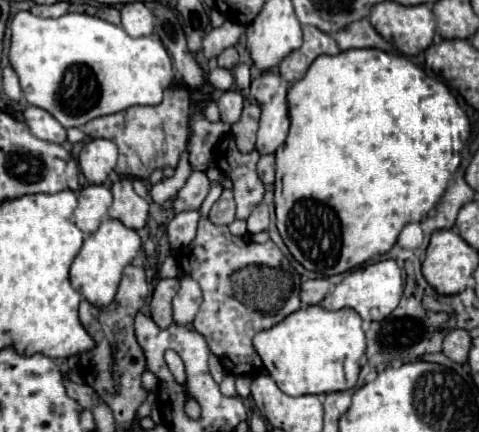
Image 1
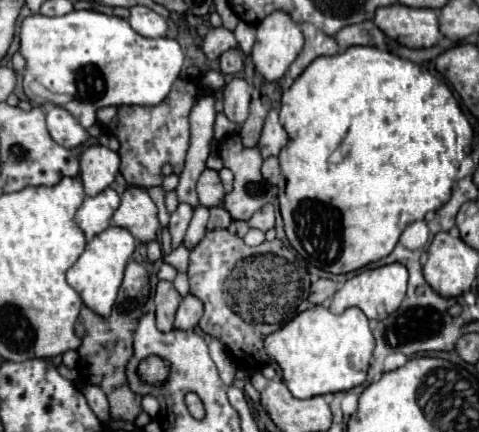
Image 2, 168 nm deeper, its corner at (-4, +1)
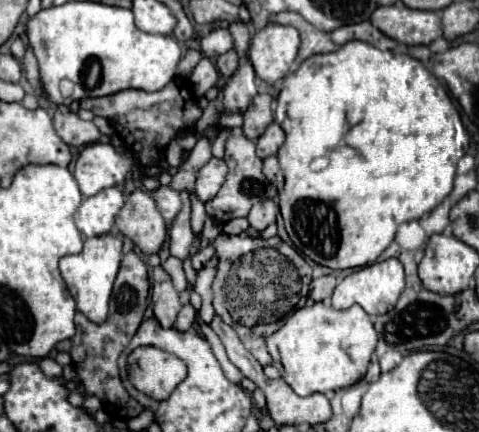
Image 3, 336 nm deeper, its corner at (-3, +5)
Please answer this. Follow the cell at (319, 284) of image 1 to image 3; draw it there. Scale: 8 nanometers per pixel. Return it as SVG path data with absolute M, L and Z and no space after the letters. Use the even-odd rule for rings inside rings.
M321 276L321 278L317 278L317 280L311 282L309 296L315 302L327 302L331 298L335 286L337 286L337 280L333 276Z

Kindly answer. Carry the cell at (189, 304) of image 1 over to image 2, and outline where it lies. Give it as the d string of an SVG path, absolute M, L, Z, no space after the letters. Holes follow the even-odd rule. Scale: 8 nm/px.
M188 294L182 302L180 302L180 308L176 312L176 322L174 326L178 330L192 330L198 320L202 318L202 312L204 312L204 306L198 298L192 298L192 294Z

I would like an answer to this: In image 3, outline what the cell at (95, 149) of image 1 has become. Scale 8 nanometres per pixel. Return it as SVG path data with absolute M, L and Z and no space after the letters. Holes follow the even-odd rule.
M95 142L85 146L75 164L75 178L83 196L95 196L103 188L123 182L131 170L131 160L119 156L111 144Z

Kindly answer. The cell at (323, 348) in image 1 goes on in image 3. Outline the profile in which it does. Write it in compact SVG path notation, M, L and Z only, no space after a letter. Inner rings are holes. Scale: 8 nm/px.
M315 302L313 306L305 306L295 310L289 320L266 339L267 348L279 351L281 366L283 366L283 380L293 388L299 396L311 396L315 392L329 392L347 388L359 382L369 366L371 354L375 352L377 332L369 320L369 314L361 306L351 306L347 310L335 310L325 302Z

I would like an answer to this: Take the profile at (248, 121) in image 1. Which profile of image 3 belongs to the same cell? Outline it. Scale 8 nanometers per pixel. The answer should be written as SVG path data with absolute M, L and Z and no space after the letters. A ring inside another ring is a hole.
M257 94L251 102L251 106L247 108L247 112L243 114L243 118L245 118L243 132L249 140L257 140L265 132L265 128L273 122L271 102L273 102L273 98L269 94Z

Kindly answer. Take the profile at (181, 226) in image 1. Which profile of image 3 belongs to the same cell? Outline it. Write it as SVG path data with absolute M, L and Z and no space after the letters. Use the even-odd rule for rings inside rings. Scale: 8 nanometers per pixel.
M161 186L159 190L153 192L153 198L157 202L157 208L161 210L163 218L167 224L173 222L173 218L179 214L181 210L181 198L179 198L179 192L171 190L169 186Z

